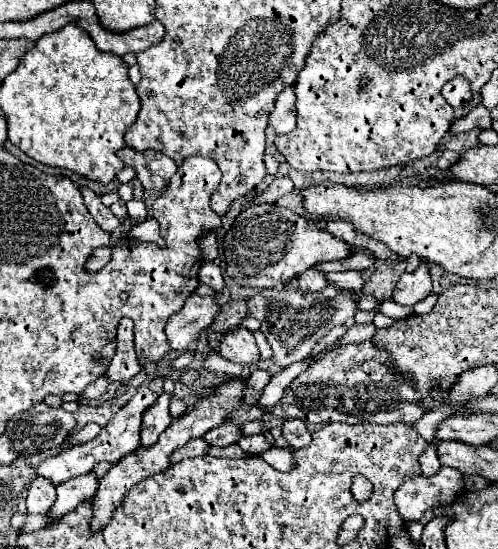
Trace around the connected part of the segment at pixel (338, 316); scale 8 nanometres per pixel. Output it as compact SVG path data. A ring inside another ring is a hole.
M285 284L283 288L271 288L261 290L259 294L253 294L245 298L247 310L251 316L255 316L261 322L261 332L267 336L267 342L273 350L271 368L257 368L249 376L247 384L247 402L255 404L259 400L265 384L271 378L273 368L285 368L297 360L303 360L311 354L313 346L325 338L325 334L341 324L347 324L353 320L357 310L357 292L353 290L339 290L335 284L327 284L321 292L301 292L301 288L293 288L291 284Z

